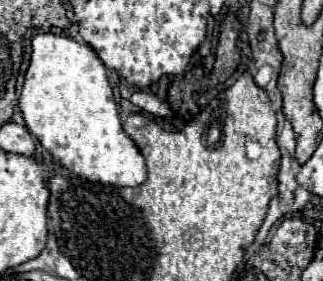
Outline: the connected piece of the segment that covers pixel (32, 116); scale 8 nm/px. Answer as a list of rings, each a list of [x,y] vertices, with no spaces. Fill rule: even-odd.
[[[56,33],[36,35],[20,109],[28,131],[76,177],[114,187],[136,187],[146,181],[144,155],[122,129],[104,63],[90,45]]]

